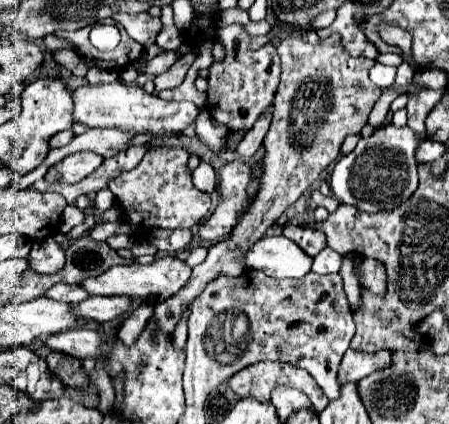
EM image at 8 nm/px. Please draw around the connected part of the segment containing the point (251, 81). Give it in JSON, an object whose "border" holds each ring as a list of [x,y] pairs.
{"border":[[[231,23],[221,29],[219,41],[223,43],[225,57],[223,61],[213,61],[209,67],[209,89],[207,89],[207,105],[205,109],[211,117],[225,125],[231,135],[243,135],[253,129],[255,121],[267,107],[273,103],[277,85],[281,81],[281,59],[277,57],[277,49],[273,41],[265,43],[261,49],[249,49],[251,35],[245,31],[245,25]]]}

